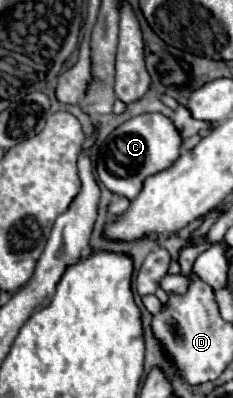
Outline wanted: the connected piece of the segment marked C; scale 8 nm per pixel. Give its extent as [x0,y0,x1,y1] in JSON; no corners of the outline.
[97,112,181,198]

